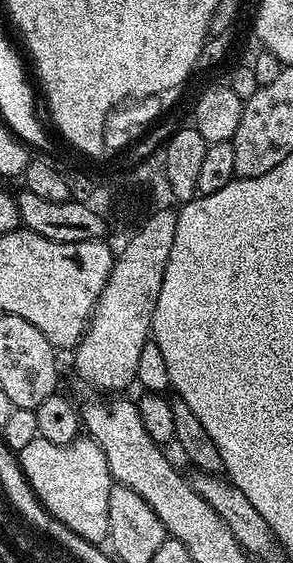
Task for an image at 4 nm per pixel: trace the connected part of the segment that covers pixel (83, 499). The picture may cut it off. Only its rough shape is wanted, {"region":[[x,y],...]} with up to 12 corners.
{"region":[[94,439],[19,452],[41,502],[98,545],[115,485]]}

